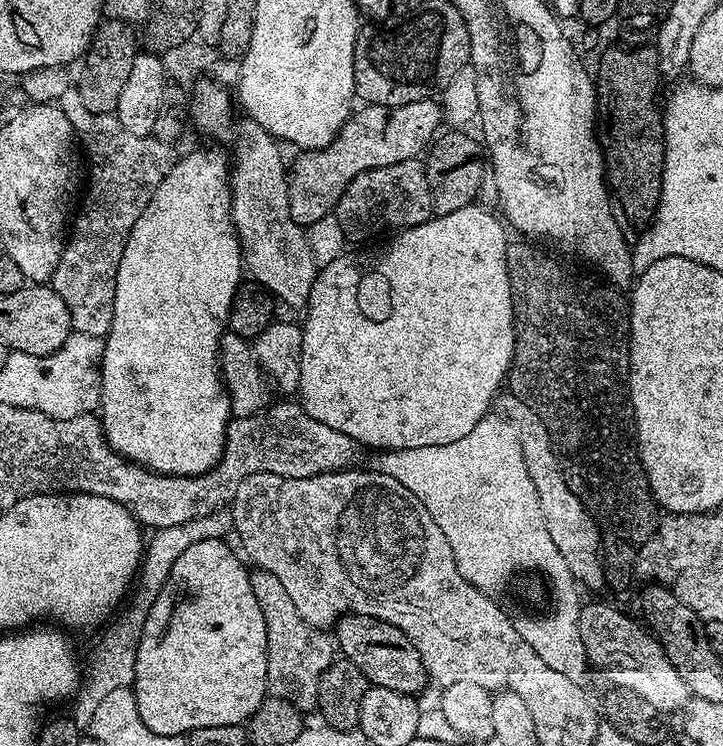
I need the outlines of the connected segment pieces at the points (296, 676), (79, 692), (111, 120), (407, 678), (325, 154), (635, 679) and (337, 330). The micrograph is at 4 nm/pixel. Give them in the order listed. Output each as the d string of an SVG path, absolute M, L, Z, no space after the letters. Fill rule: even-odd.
M266 570L249 571L250 590L258 600L260 622L266 626L266 682L271 695L290 702L302 714L317 707L316 695L320 679L334 659L334 644L327 631L310 626L294 610L290 594L282 590L282 582Z
M227 511L212 512L209 516L194 518L182 526L170 526L169 528L158 528L151 533L146 544L146 551L143 560L140 561L140 571L138 573L138 583L131 593L132 608L124 612L124 617L109 630L104 636L104 641L96 648L96 653L85 663L82 668L83 679L80 687L74 693L76 709L70 712L70 719L75 722L77 728L88 730L92 727L94 710L98 710L98 705L104 701L113 690L131 688L134 678L134 662L136 661L136 647L142 638L142 626L148 617L150 606L154 606L154 598L166 586L166 578L178 562L182 550L194 546L194 542L203 540L219 540L227 537L230 532L230 516ZM136 592L136 593L135 593Z
M71 86L68 88L66 92L62 94L58 103L62 114L66 114L66 118L70 120L70 126L76 131L79 147L86 157L86 188L88 184L88 193L84 196L84 205L81 206L80 213L78 213L78 208L74 219L71 221L70 235L67 237L64 249L62 250L62 258L58 262L58 270L54 270L54 274L52 275L50 287L59 294L62 298L62 302L66 302L66 310L70 310L70 318L72 319L72 326L75 331L103 338L107 336L110 330L110 322L114 318L114 290L116 289L116 279L118 278L118 266L122 262L122 254L128 245L130 230L134 230L134 222L138 222L138 218L142 218L142 214L146 210L150 198L154 198L154 190L158 190L158 186L162 186L162 178L166 178L166 174L170 174L170 170L176 165L178 156L177 153L172 153L173 149L169 147L169 145L158 142L151 135L139 136L138 134L130 134L130 130L126 130L122 126L122 122L118 122L118 118L113 113L90 114L90 110L86 110L85 104L82 103L82 94L80 93L79 87Z
M341 616L334 625L334 644L343 659L354 662L358 671L368 679L369 685L416 696L423 690L424 684L429 683L428 671L424 669L418 650L410 638L406 638L398 626L390 626L390 622L369 616Z
M435 99L410 102L406 106L397 108L369 104L361 109L361 112L360 109L353 111L348 121L342 126L342 130L338 130L336 137L327 146L301 151L300 157L293 164L291 161L288 172L288 197L290 198L290 218L294 218L296 224L307 226L329 215L342 198L346 186L350 186L350 182L354 182L358 174L378 166L394 166L398 162L417 159L421 155L419 152L424 147L425 151L437 139L442 128L442 108Z
M585 603L580 610L579 625L580 637L589 661L595 667L597 664L612 679L611 683L615 687L628 685L628 688L647 696L652 704L659 705L668 713L679 713L690 699L686 682L678 678L678 670L670 666L662 646L652 637L652 633L633 620L608 604Z
M473 202L462 210L454 210L454 214L436 216L416 228L403 229L397 235L400 237L385 250L384 257L373 268L359 268L358 265L352 264L351 255L345 254L317 271L306 311L303 313L305 316L301 327L301 378L298 389L299 403L304 411L310 414L310 418L330 426L330 430L338 430L354 438L357 444L365 449L395 450L418 446L446 446L446 442L458 442L458 438L466 438L466 434L470 434L470 430L478 426L483 416L489 415L505 383L508 369L512 367L516 324L512 321L512 291L508 281L510 236L495 211L483 212L478 205L479 203Z

